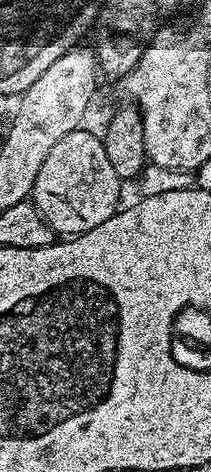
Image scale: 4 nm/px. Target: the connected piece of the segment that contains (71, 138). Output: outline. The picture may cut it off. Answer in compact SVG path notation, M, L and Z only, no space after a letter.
M77 129L66 133L66 137L62 137L62 141L54 145L54 149L50 149L46 161L42 161L42 169L38 169L38 177L34 181L34 189L30 196L38 213L42 213L50 229L54 229L60 237L75 237L90 229L98 229L98 225L102 225L102 221L110 221L110 217L116 214L121 206L122 180L118 177L118 173L114 173L114 168L106 158L104 140L99 134L91 135L90 132L84 130Z

